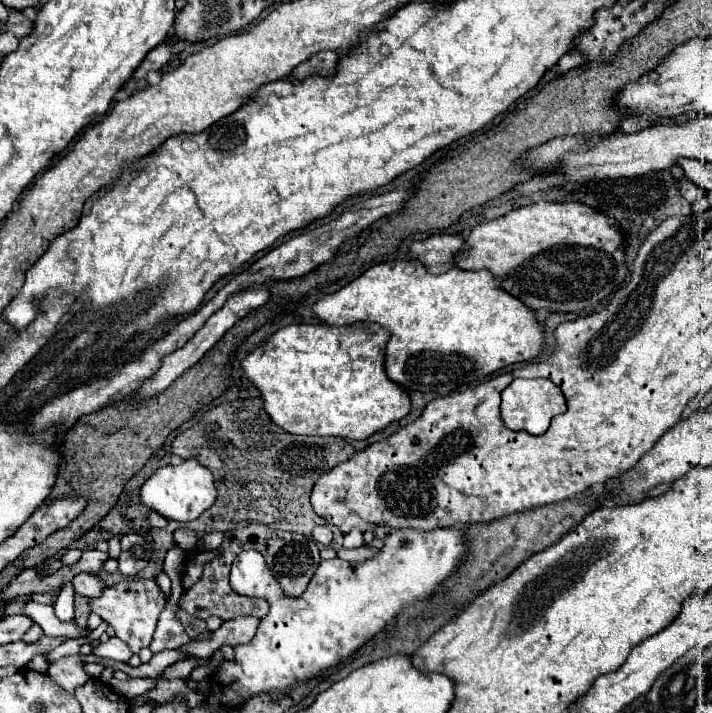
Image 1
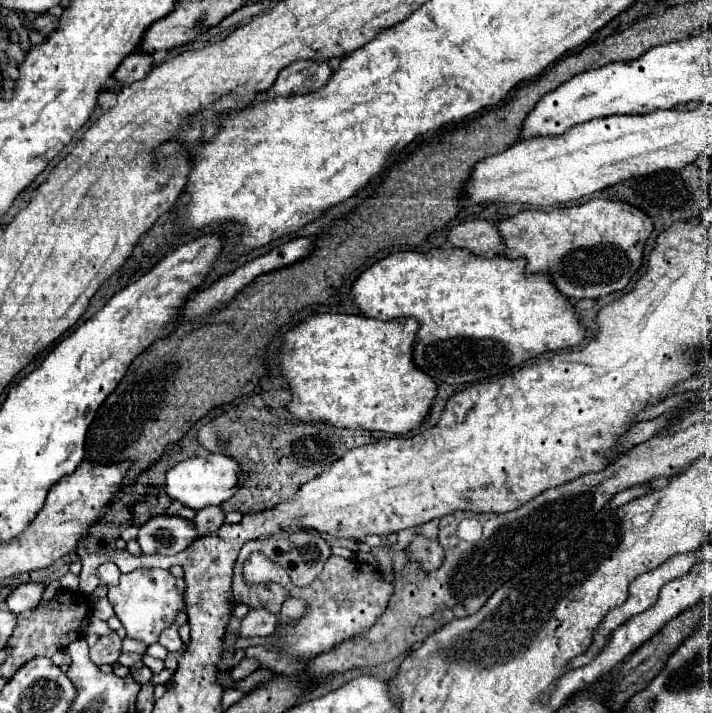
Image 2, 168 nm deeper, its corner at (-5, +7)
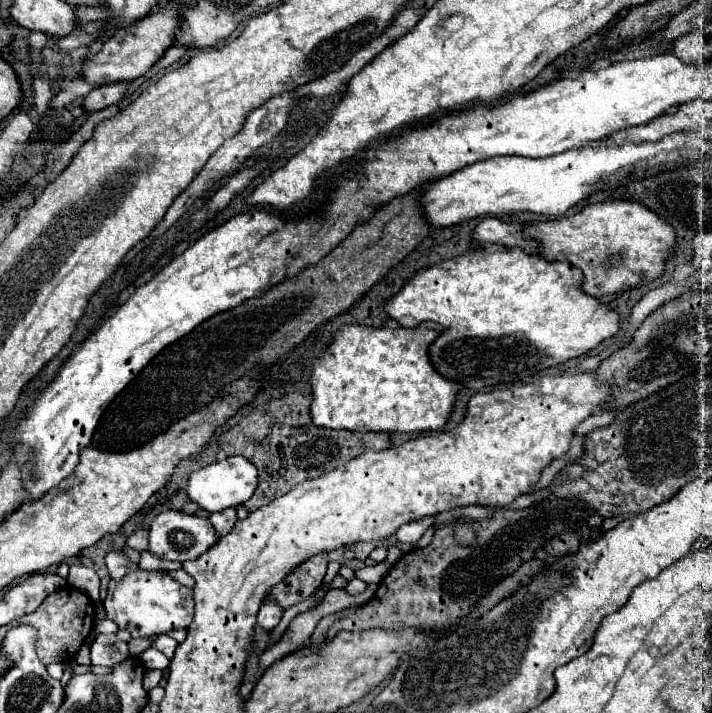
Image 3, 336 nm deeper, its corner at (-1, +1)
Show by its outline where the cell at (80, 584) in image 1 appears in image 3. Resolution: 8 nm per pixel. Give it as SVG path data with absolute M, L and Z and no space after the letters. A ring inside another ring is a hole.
M111 551L107 553L105 557L105 563L107 563L107 569L109 569L109 577L119 581L123 575L125 575L125 565L127 565L127 557L121 553L121 551Z

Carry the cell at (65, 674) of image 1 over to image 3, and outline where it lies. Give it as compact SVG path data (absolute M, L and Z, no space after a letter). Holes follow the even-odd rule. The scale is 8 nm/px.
M97 635L91 645L91 665L107 665L115 667L129 657L127 643L123 643L117 635Z

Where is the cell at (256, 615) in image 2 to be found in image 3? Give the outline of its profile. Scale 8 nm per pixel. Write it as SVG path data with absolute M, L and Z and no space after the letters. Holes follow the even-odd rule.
M265 601L257 613L257 625L263 629L263 631L271 631L279 625L281 621L281 613L283 609L275 603L275 601Z

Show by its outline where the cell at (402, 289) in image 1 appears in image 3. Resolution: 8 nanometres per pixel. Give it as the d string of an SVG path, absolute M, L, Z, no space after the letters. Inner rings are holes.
M469 251L411 275L399 293L385 301L383 309L401 327L415 327L421 321L439 323L443 331L429 345L435 371L463 387L487 389L523 381L547 367L579 357L619 331L619 315L591 295L583 295L579 291L581 279L581 271L569 263L547 263L523 251Z

